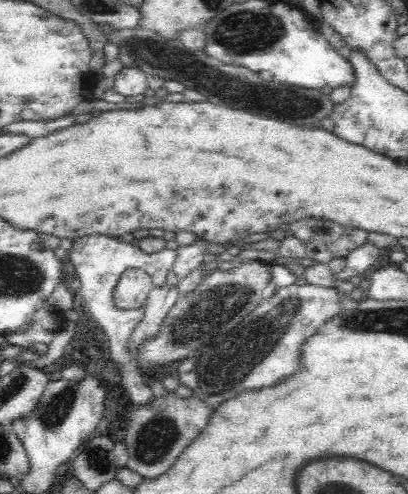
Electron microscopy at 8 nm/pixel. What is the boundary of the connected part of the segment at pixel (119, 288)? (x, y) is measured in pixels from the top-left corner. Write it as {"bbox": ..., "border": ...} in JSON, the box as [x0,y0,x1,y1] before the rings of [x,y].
{"bbox":[113,269,151,309],"border":[[[129,269],[121,274],[113,292],[113,303],[121,309],[145,306],[151,278],[141,269]]]}

